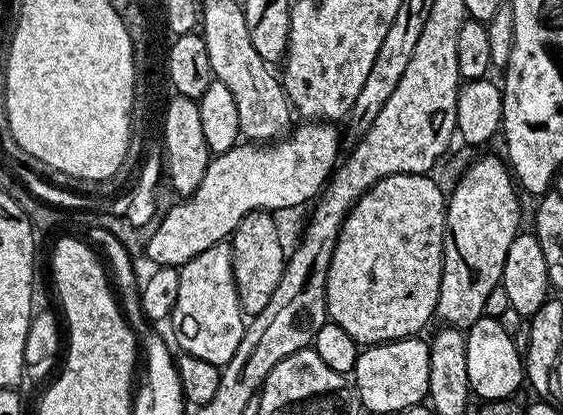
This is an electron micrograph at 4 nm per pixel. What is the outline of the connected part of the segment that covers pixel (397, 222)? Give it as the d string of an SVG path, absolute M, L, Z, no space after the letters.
M405 172L395 176L386 176L371 186L360 199L350 207L350 212L344 218L338 241L332 254L332 262L328 266L328 282L326 283L326 315L336 325L344 330L358 345L386 344L390 340L414 338L431 319L435 319L438 310L438 295L440 294L440 278L442 277L442 251L446 241L446 202L447 197L442 191L441 183L433 180L433 175Z

